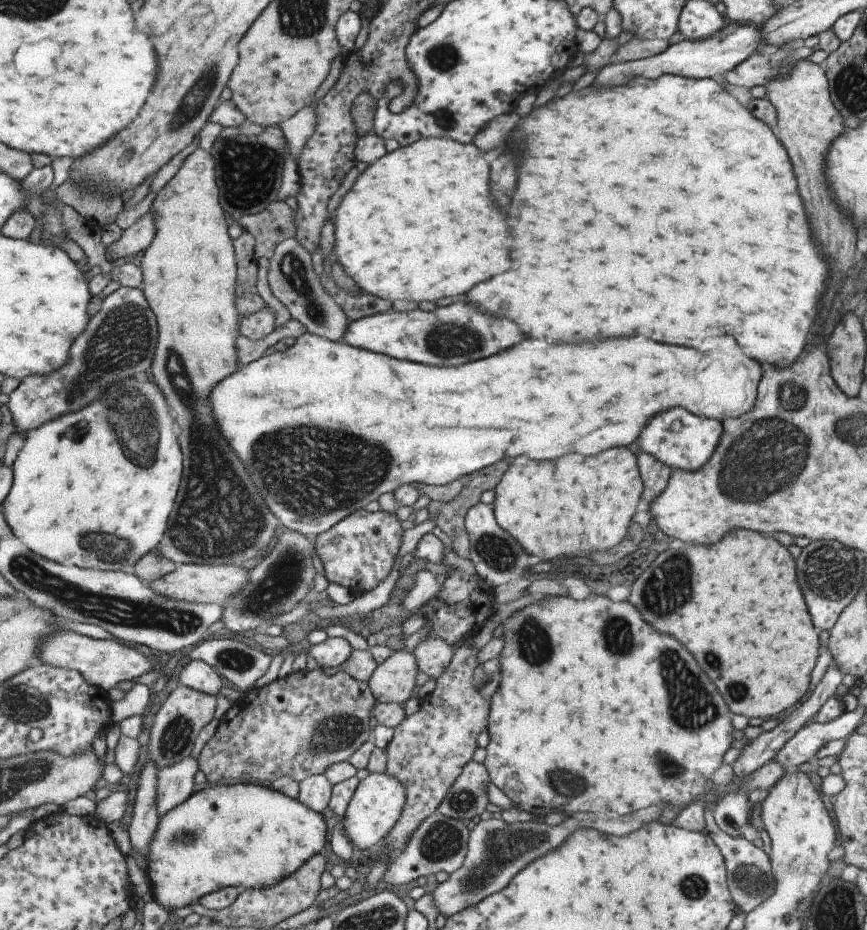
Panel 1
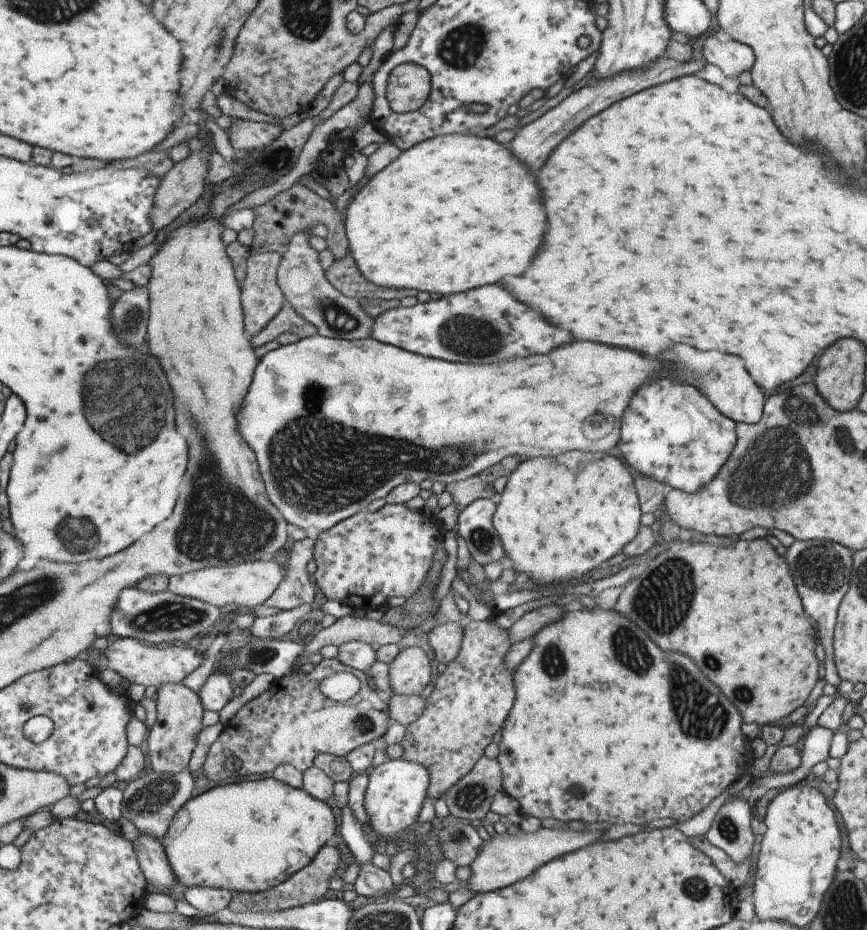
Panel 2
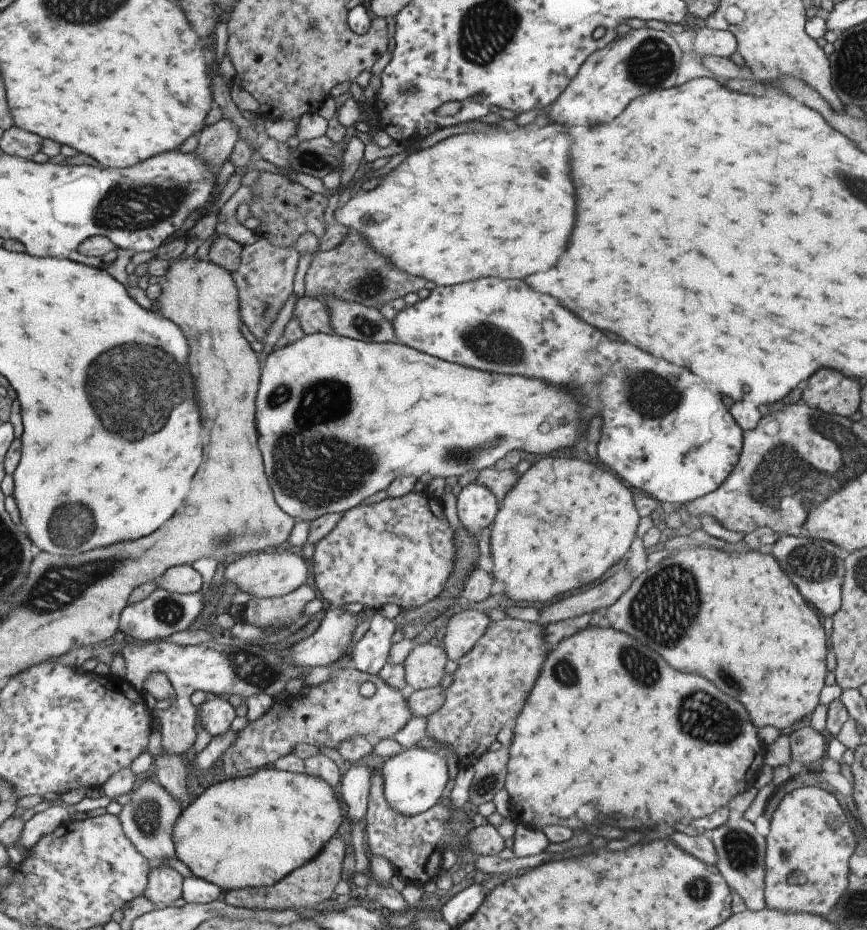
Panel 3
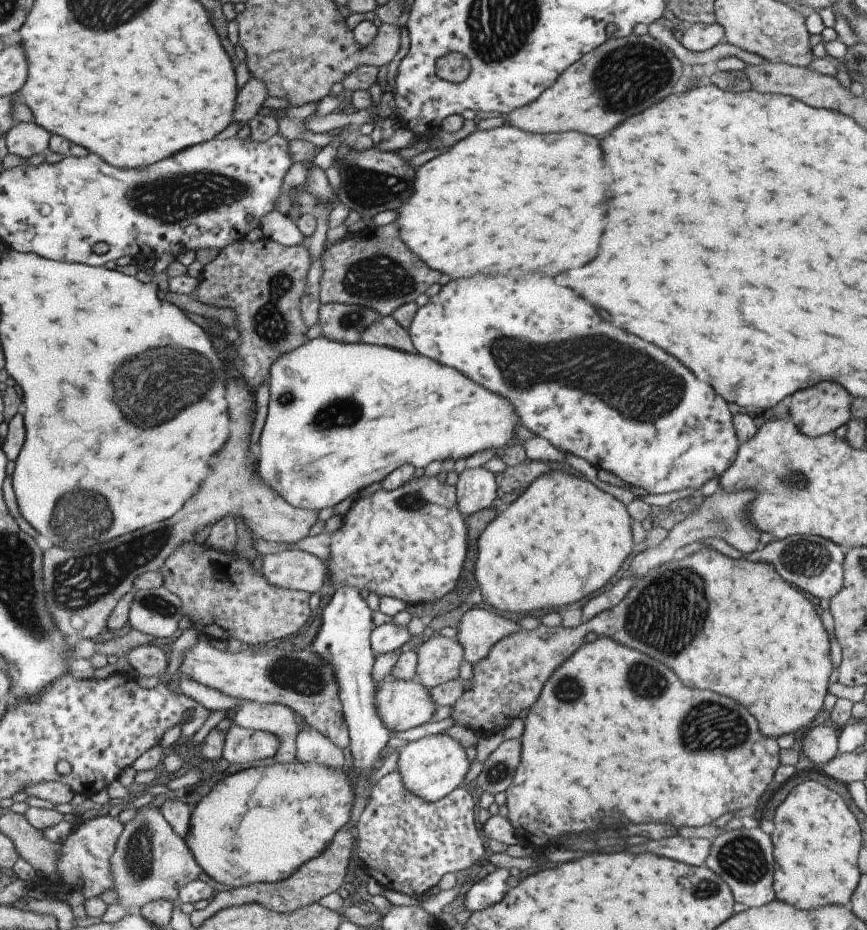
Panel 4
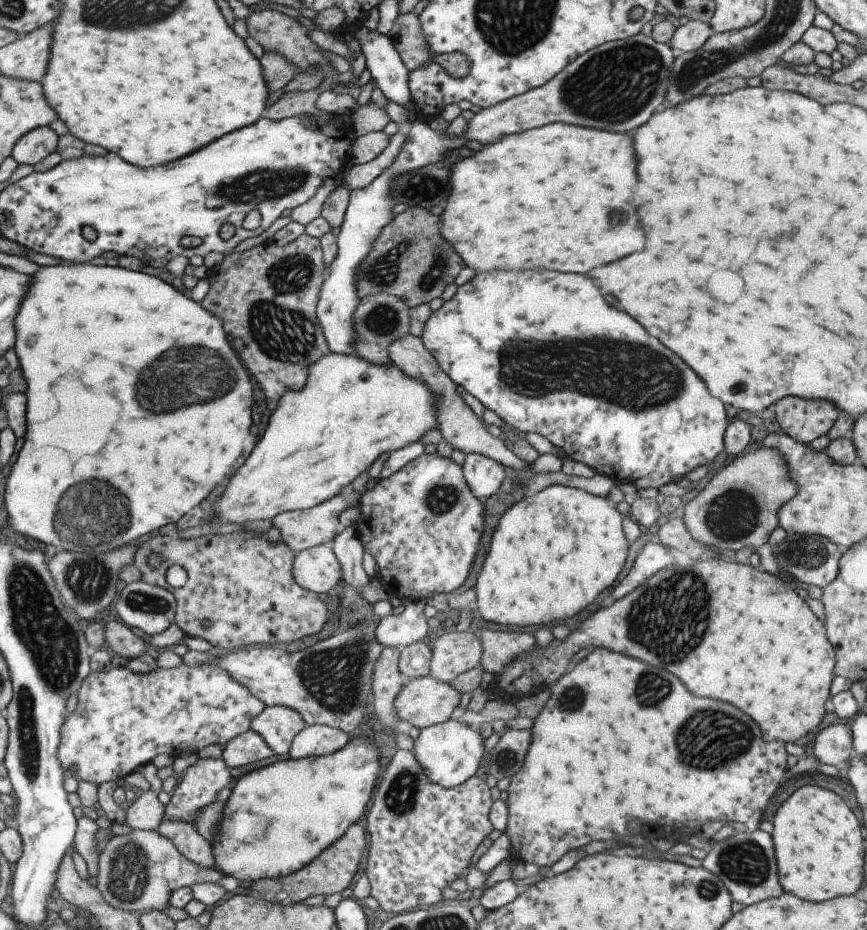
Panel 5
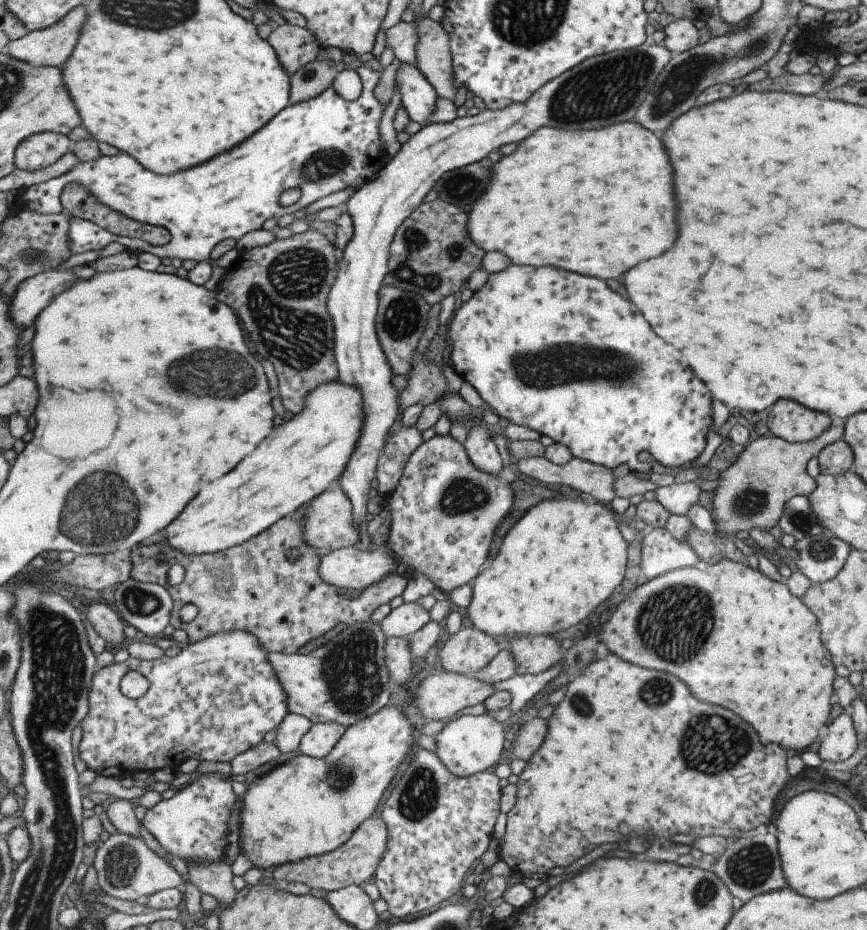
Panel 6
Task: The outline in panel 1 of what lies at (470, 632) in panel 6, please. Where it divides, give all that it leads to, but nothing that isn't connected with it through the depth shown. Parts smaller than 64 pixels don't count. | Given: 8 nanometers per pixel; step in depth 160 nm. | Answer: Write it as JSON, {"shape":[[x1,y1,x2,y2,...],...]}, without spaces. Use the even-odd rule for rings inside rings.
{"shape":[[393,651,385,662,373,669,366,680,374,702,401,705,415,689,417,672,412,652]]}

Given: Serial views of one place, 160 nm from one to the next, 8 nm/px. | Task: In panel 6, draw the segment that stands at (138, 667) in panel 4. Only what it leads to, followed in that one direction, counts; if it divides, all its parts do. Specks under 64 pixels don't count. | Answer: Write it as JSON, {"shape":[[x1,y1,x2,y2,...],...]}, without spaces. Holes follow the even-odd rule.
{"shape":[[96,602,87,603,81,610,84,620,91,623,93,630,107,644,119,644,125,638,125,622,110,607]]}

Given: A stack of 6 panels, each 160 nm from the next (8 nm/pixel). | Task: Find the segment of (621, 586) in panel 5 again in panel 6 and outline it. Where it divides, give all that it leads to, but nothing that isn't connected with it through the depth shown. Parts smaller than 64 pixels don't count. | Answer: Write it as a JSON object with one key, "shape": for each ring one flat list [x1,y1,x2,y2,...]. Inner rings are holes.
{"shape":[[665,527,648,529,640,538,640,563,637,585,653,577,681,567,691,567,698,561,696,554,685,544,676,541]]}

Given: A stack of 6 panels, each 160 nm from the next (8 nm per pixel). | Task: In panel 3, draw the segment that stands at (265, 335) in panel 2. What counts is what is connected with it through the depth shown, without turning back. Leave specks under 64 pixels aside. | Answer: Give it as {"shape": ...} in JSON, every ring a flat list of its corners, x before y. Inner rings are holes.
{"shape":[[305,295,297,299,293,306,292,318,300,324,305,335,311,333,329,333,328,315,325,306,315,298]]}

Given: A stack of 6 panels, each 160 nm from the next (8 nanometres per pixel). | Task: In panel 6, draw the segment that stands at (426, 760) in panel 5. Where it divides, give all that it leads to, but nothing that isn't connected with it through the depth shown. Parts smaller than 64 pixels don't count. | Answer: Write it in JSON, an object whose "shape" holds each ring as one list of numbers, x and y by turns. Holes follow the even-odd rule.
{"shape":[[491,714,462,715,459,718,447,720,443,728,434,735,435,749,432,751,439,762,458,777,468,777,486,768,493,767,500,761,505,740,503,726,492,720]]}

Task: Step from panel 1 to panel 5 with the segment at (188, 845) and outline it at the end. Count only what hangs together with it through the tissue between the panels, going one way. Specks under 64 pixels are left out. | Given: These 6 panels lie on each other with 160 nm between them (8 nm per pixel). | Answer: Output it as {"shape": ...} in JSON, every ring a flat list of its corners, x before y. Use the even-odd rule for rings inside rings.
{"shape":[[376,733,372,734,369,739,365,740,364,737,349,736,349,740,338,750,328,755,309,757,306,759,288,759,285,761,276,761,272,764,262,768,248,771,246,774,239,776,235,780,235,785,231,789,227,800,224,802,223,809,221,810,221,818,216,824,215,836,213,842,210,842,210,851,213,855,214,868,225,876,233,876,239,881,257,879,276,879,277,877,284,877,289,873,299,870,302,866,309,864,325,847,335,842,344,832,345,829,354,822,357,822,363,812,366,811,369,803,369,795,375,786,375,778,378,772,379,755,377,747,379,741,377,740]]}

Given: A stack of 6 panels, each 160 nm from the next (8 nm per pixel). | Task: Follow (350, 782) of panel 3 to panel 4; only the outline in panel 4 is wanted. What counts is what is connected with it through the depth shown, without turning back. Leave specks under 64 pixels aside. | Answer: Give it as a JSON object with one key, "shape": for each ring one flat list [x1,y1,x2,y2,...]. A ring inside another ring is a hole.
{"shape":[[351,587,335,590,321,612,321,624,310,646,312,654,332,668,337,687,337,696,342,706,342,715,348,728,348,744,354,775,365,778,379,760,381,750,392,735,381,722,373,704,376,684,371,672,374,654,370,649,369,635,373,628,371,610,359,596,359,591]]}

